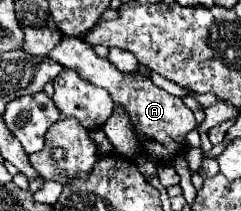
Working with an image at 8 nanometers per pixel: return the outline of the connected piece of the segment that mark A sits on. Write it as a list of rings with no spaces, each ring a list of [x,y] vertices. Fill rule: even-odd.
[[[62,35],[60,43],[48,53],[48,57],[58,61],[60,65],[64,65],[66,69],[76,69],[82,79],[106,89],[112,95],[114,103],[124,105],[130,113],[130,121],[134,125],[134,131],[138,135],[142,149],[146,153],[150,153],[154,159],[158,159],[160,163],[168,163],[178,153],[184,151],[184,147],[186,147],[184,137],[186,137],[186,133],[196,129],[196,119],[194,119],[194,113],[182,103],[180,97],[166,93],[164,89],[156,87],[150,79],[142,77],[140,73],[126,75],[126,73],[118,71],[108,59],[98,57],[94,53],[94,49],[78,37]]]

